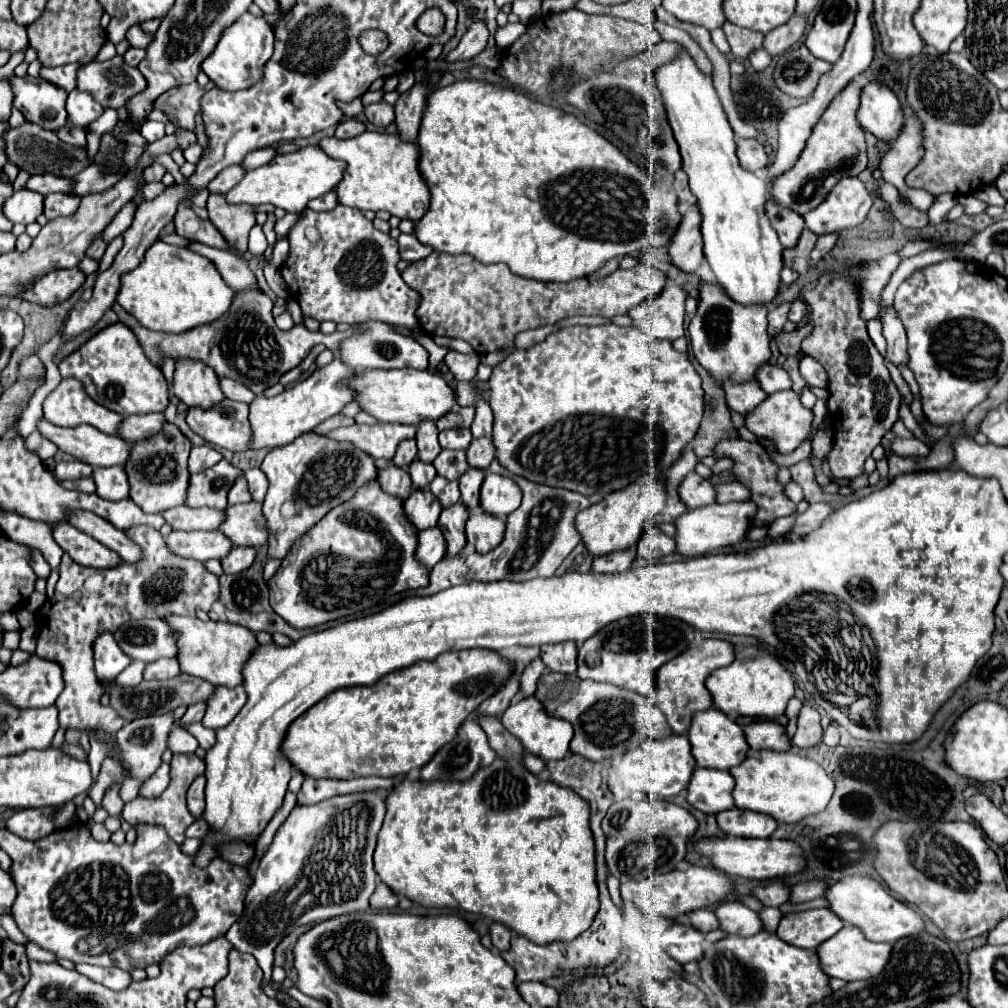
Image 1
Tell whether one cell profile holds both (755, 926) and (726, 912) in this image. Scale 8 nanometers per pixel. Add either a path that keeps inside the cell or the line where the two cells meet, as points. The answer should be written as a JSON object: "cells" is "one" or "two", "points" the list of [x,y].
{"cells":"one","points":[[740,916]]}

